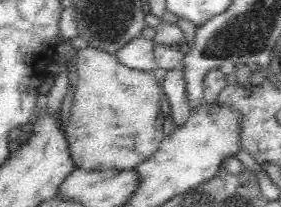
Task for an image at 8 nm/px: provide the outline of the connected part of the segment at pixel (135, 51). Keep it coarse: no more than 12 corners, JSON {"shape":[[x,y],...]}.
{"shape":[[137,36],[115,56],[129,69],[156,68],[153,40]]}

